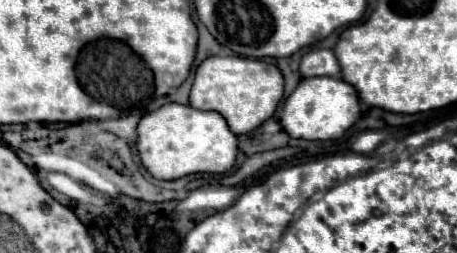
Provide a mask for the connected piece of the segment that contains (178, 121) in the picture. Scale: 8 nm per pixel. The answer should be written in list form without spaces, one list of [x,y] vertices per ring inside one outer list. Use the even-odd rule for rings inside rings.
[[[164,104],[138,124],[138,154],[146,170],[158,180],[176,180],[188,174],[224,174],[232,170],[238,138],[218,112],[202,112],[184,104]]]

